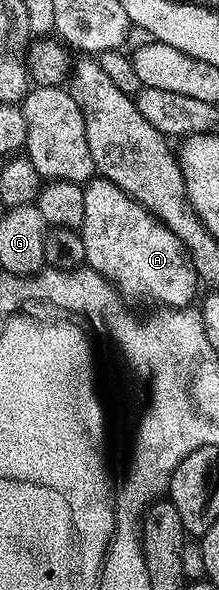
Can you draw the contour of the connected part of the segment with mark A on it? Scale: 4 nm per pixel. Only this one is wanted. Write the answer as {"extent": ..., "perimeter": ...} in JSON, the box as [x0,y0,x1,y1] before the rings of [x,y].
{"extent":[79,178,199,308],"perimeter":[[[93,178],[84,185],[84,190],[83,222],[79,235],[85,247],[85,264],[113,281],[122,293],[150,296],[151,299],[158,300],[158,305],[167,308],[190,307],[197,296],[199,281],[189,251],[185,249],[181,239],[158,216],[153,216],[138,200],[119,190],[119,186],[115,186],[110,180]]]}

